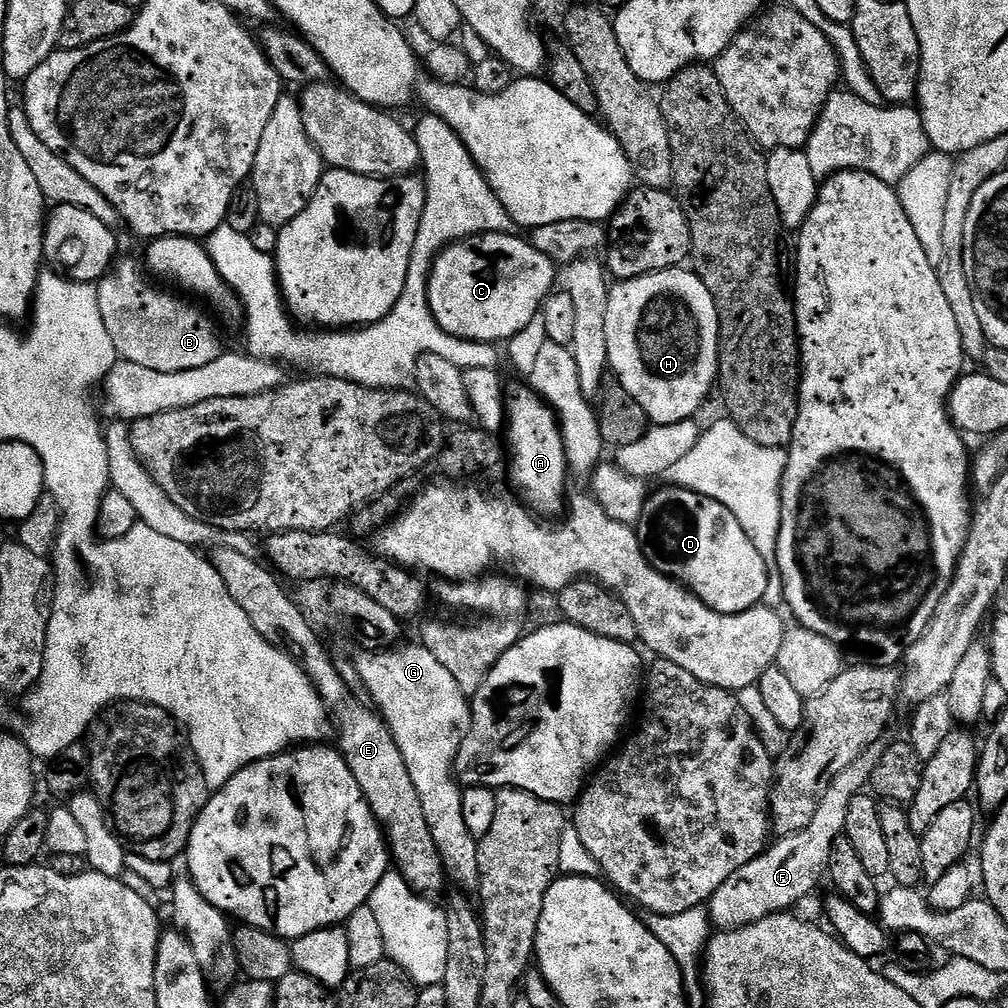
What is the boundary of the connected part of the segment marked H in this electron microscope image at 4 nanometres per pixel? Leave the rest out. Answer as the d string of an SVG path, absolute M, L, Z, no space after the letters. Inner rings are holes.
M687 267L667 268L661 272L642 274L638 278L613 283L608 289L608 305L606 306L606 346L608 347L608 362L611 371L623 388L635 398L638 406L642 406L642 410L646 410L649 421L653 425L677 424L683 420L693 419L697 415L696 411L703 406L704 399L717 387L720 374L720 315L710 290L706 290L700 277Z

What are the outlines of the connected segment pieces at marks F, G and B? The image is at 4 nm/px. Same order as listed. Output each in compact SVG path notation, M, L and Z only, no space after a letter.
M883 743L871 744L857 760L846 766L846 770L842 770L842 774L838 774L838 778L834 778L834 782L830 782L818 810L814 810L814 818L810 818L810 826L779 837L762 855L742 866L742 870L730 874L730 878L718 886L706 905L717 929L741 928L756 924L775 912L795 909L799 900L806 899L819 886L820 879L825 879L828 870L830 846L834 846L838 837L844 835L846 810L852 799L869 787L872 771L874 766L878 766L878 758L882 758L884 749Z
M404 642L379 652L361 651L356 660L356 672L368 691L367 699L392 731L394 742L398 742L398 750L402 750L402 762L406 762L406 770L414 782L414 790L418 790L418 798L422 801L422 814L426 814L426 826L430 826L430 834L434 838L434 846L438 846L445 873L461 889L476 890L480 886L476 849L478 841L470 834L462 819L462 785L454 771L456 755L472 725L473 710L469 697L464 695L458 682L454 682L450 670L446 670L446 666L442 666L442 662L438 662L438 658L434 658L434 654L430 654L430 650L426 650L423 643L415 643Z
M122 260L96 286L99 314L117 357L163 373L182 373L216 361L222 347L211 320L200 309L148 284L134 261Z

